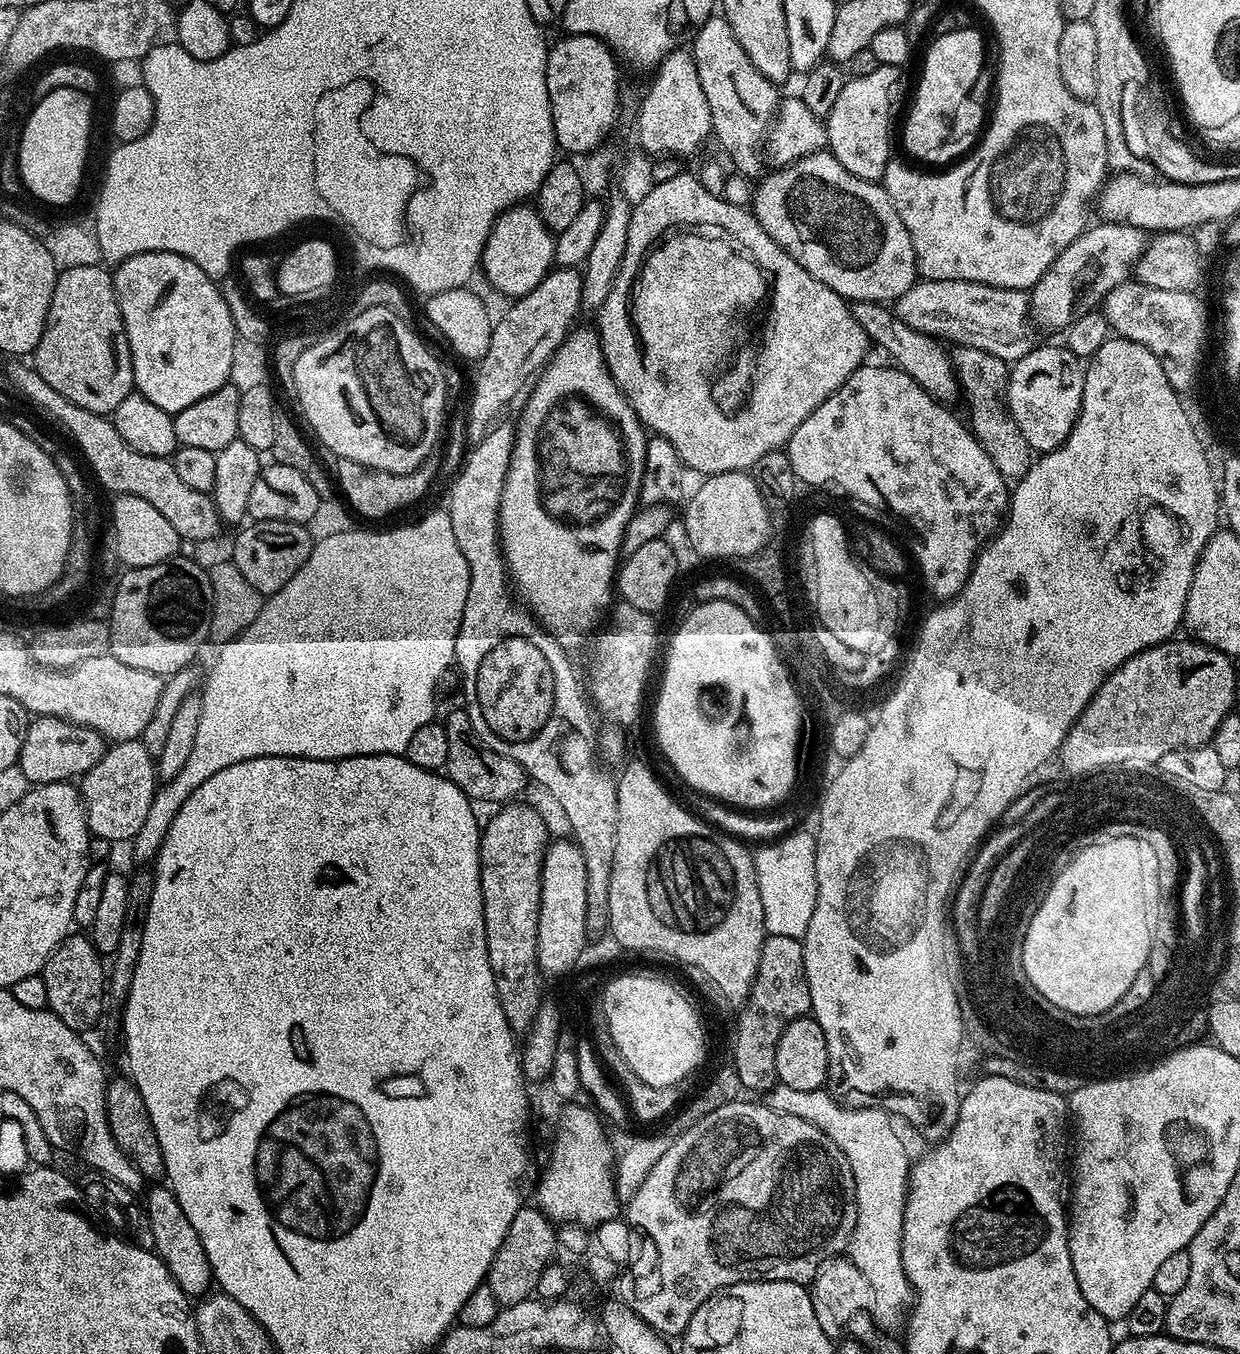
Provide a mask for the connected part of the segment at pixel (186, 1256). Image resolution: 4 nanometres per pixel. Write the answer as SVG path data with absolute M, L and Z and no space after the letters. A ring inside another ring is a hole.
M160 1186L149 1187L146 1192L146 1211L150 1218L150 1230L154 1230L154 1251L170 1270L170 1274L176 1279L176 1285L184 1291L185 1296L203 1297L213 1287L214 1281L206 1250L202 1250L202 1238L198 1238L194 1226L190 1226L190 1218L186 1218L182 1206L178 1206L178 1198L171 1187L156 1187Z

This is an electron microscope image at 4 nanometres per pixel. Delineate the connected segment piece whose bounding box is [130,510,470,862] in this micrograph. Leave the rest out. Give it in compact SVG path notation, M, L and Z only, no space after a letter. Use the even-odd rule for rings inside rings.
M447 511L432 512L421 518L417 524L408 524L405 528L392 528L389 532L358 532L351 530L333 534L328 538L316 540L312 545L312 553L306 562L273 596L267 597L261 606L261 612L243 633L219 645L220 653L212 664L212 673L208 681L203 681L202 719L198 722L198 735L194 738L194 747L190 749L190 759L174 778L163 781L156 789L156 797L150 806L150 814L146 814L146 822L142 822L142 830L138 830L136 839L131 841L130 848L140 860L155 861L160 852L162 842L170 830L170 822L178 810L182 810L182 802L211 778L218 770L226 770L226 766L234 766L234 762L246 762L263 756L297 756L303 760L344 760L348 756L381 756L390 754L399 756L407 753L410 738L422 726L433 723L436 712L436 687L444 676L444 671L453 667L456 659L456 635L460 633L462 614L466 606L468 593L468 563L458 550L458 542L454 538L454 526L450 526Z

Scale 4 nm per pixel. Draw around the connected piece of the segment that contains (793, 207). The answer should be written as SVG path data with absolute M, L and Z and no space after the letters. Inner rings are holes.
M828 150L769 173L759 181L750 211L806 274L849 302L894 302L916 284L914 244L883 183L850 174Z

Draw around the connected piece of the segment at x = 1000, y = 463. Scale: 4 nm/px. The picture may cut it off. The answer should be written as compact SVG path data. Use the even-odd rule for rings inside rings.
M960 346L955 351L951 353L952 364L956 367L956 377L960 379L963 403L968 403L966 420L973 436L982 446L982 450L990 454L990 462L998 466L1005 480L1021 480L1030 470L1034 453L1026 438L1022 438L1022 430L1018 430L1014 418L1008 413L1006 393L1009 365L994 354L986 354L986 350Z

